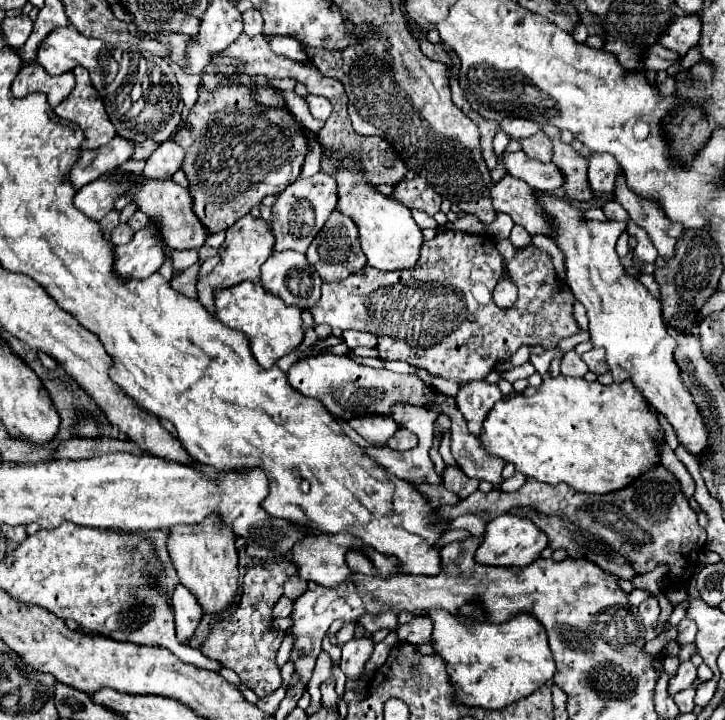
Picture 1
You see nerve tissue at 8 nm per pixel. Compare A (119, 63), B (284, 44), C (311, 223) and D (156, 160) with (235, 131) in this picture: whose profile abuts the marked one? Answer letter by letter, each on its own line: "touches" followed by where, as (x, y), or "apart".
A: touches (175, 131)
B: apart
C: touches (288, 186)
D: touches (181, 148)

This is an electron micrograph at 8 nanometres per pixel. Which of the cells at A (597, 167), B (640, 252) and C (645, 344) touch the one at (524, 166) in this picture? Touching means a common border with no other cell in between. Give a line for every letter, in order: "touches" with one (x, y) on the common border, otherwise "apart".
A: apart
B: apart
C: touches (544, 191)

